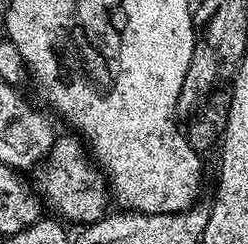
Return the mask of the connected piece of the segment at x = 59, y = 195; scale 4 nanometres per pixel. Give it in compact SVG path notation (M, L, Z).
M67 132L64 138L63 135L56 137L55 146L34 167L34 174L33 189L52 215L68 223L90 224L99 221L108 213L109 183L103 171L89 157L88 147L74 133Z

